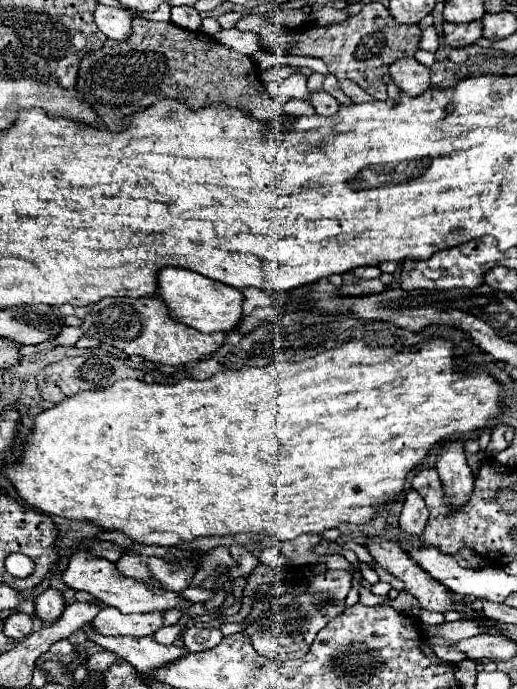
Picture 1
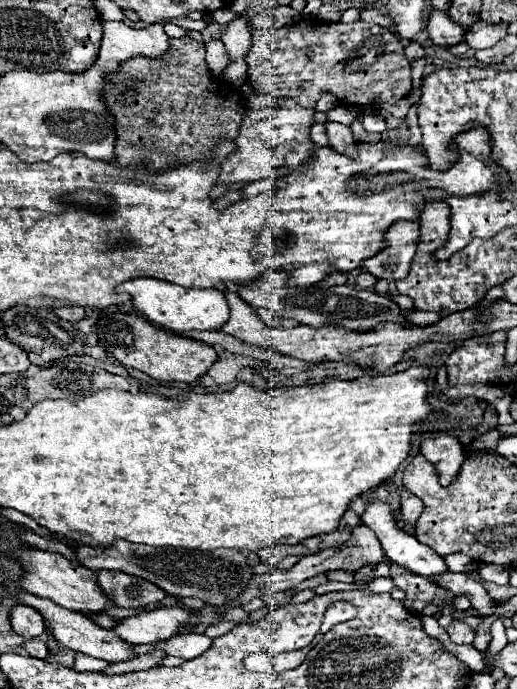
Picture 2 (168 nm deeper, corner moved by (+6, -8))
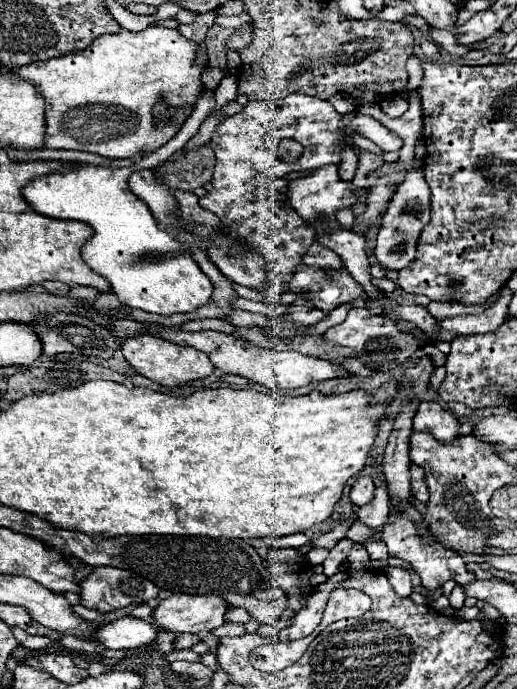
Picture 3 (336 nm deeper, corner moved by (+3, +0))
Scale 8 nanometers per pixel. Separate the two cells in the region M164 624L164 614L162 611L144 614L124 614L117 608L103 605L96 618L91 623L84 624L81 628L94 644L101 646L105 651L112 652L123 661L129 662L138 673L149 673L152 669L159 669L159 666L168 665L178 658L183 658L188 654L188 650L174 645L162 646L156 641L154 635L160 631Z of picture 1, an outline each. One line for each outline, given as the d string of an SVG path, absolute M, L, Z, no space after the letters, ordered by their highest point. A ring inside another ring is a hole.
M103 605L91 622L93 630L103 636L154 636L164 624L162 611L124 614L117 608Z
M91 623L84 624L81 629L88 640L129 662L138 673L149 673L152 669L159 669L159 666L168 665L188 654L188 650L183 647L162 646L154 636L103 636L93 630Z

